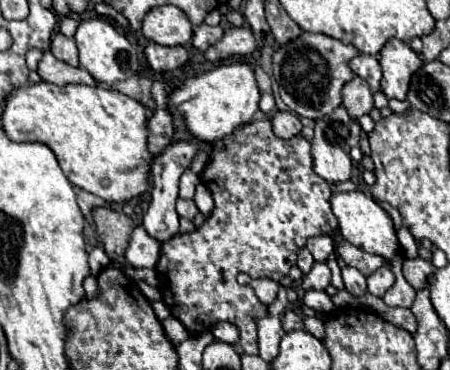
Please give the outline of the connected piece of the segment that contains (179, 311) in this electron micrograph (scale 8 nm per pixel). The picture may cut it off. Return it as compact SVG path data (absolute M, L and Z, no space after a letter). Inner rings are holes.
M262 116L262 118L258 118L258 120L252 120L252 122L248 122L248 124L240 126L240 128L236 128L236 130L234 130L232 134L228 134L226 138L220 138L218 142L214 142L214 150L212 150L210 160L206 162L206 166L204 166L204 170L202 170L202 174L200 174L200 180L206 184L206 188L210 190L210 194L212 194L212 198L214 198L214 210L212 210L210 218L206 218L206 222L202 224L202 228L198 228L196 232L192 232L192 234L176 234L176 236L170 238L168 242L164 242L164 246L162 246L162 258L160 258L160 262L156 264L156 272L158 272L158 280L160 280L158 288L160 288L160 292L162 292L164 304L170 308L170 312L172 312L178 320L184 322L184 326L186 326L194 336L198 336L198 334L210 330L212 324L216 324L218 320L226 320L226 322L232 322L232 324L238 326L242 352L244 352L244 354L258 354L258 328L256 328L256 322L254 322L254 320L256 320L256 318L262 318L262 314L266 314L266 306L256 298L256 294L254 294L254 290L252 290L250 286L240 286L240 284L236 282L236 276L238 276L240 272L246 272L250 278L270 278L270 280L274 280L274 282L280 282L284 276L288 276L290 268L296 264L296 254L306 246L308 238L312 238L312 236L322 236L322 234L332 236L334 230L338 228L338 220L334 218L334 214L332 214L332 210L330 210L330 196L332 196L332 190L330 190L328 182L322 180L320 176L316 176L314 170L312 170L310 142L308 142L306 138L302 138L302 136L294 136L294 138L290 138L290 140L278 138L278 136L272 132L272 122L270 122L270 118L266 118L266 116Z

